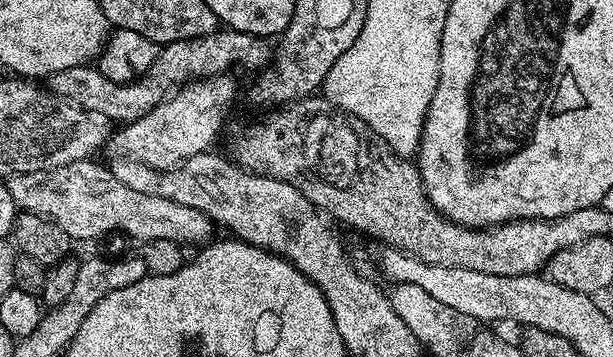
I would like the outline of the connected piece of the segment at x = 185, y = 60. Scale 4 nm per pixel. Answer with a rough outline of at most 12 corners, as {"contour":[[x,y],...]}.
{"contour":[[223,27],[174,41],[134,81],[88,63],[45,85],[130,123],[200,77],[266,69],[272,46]]}

